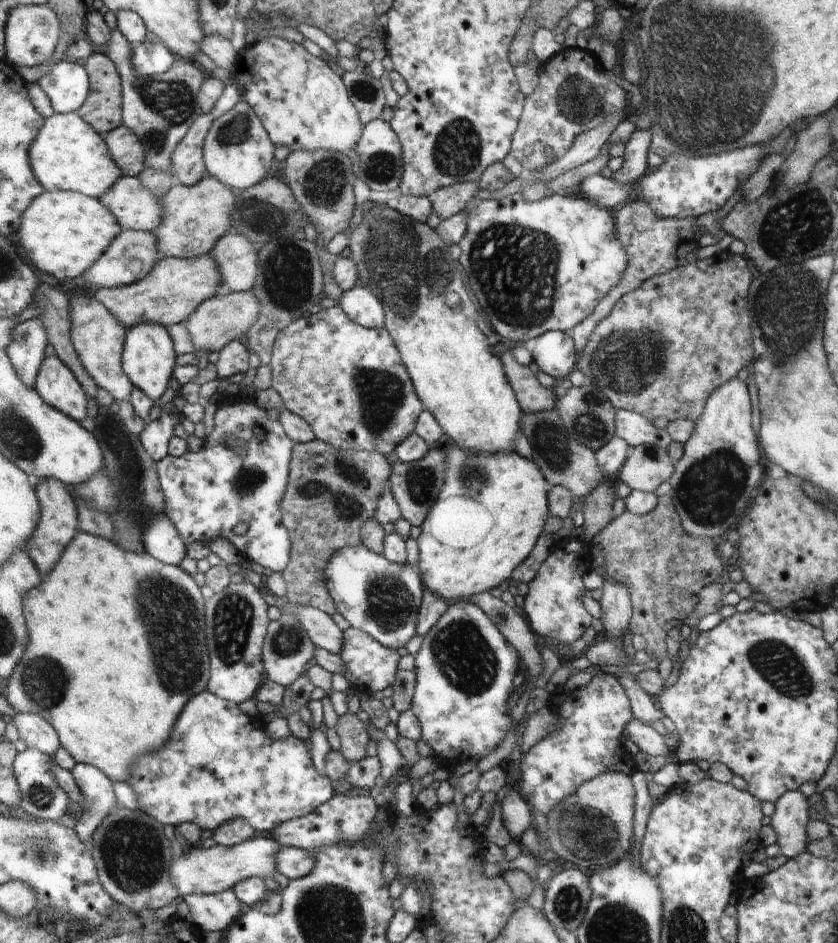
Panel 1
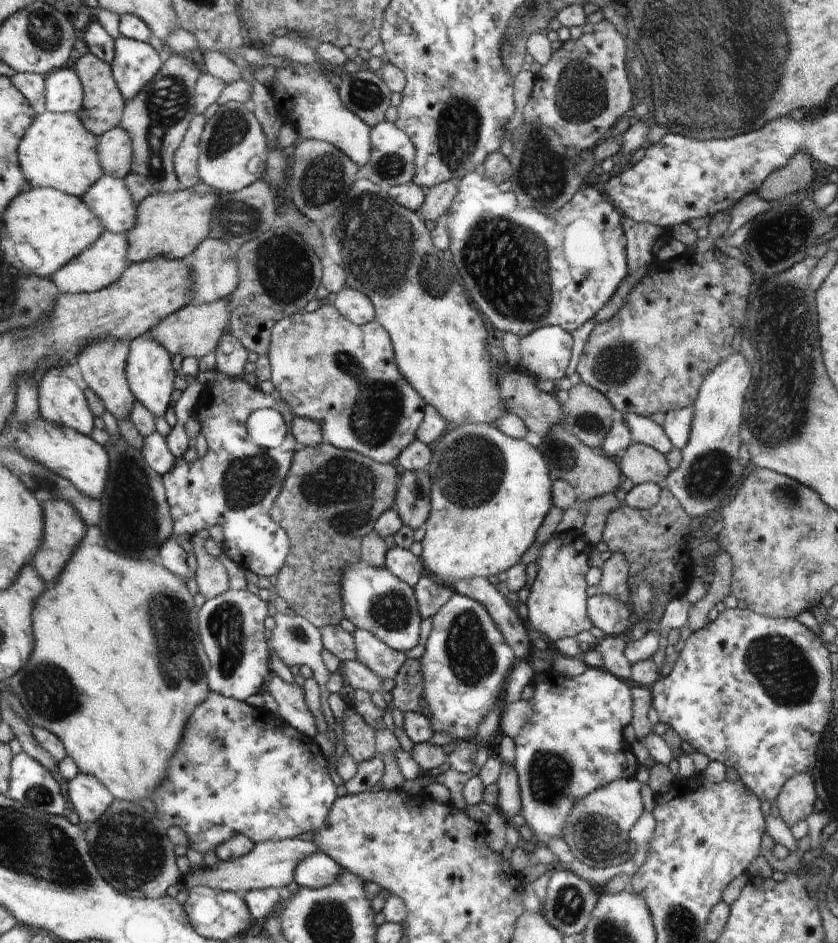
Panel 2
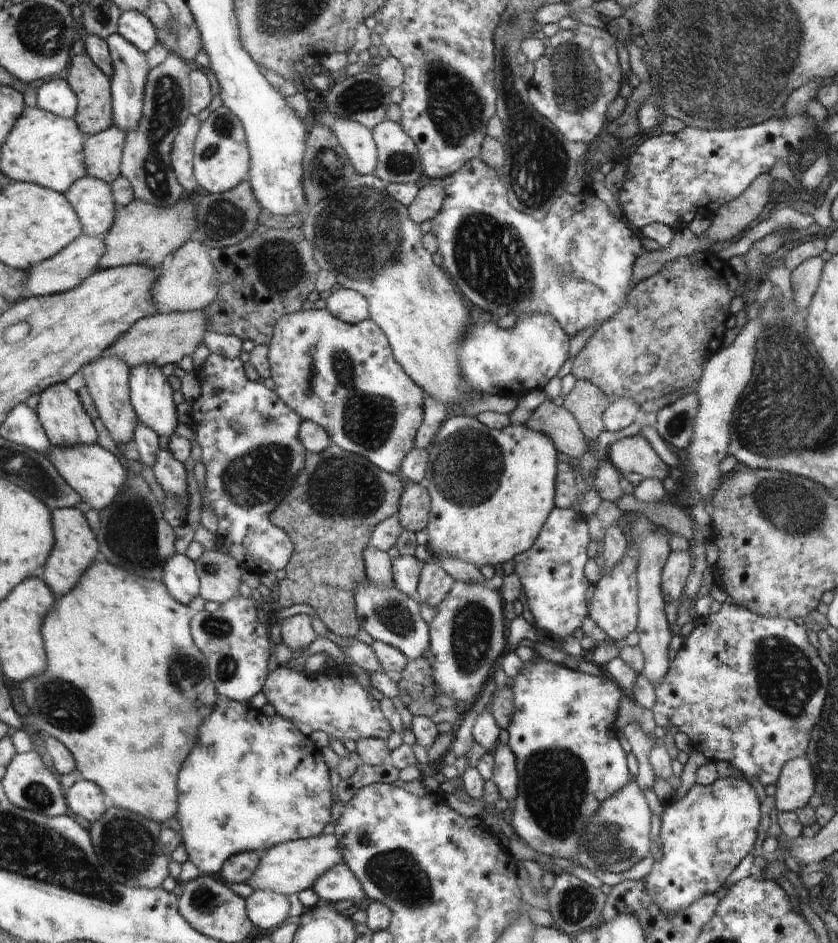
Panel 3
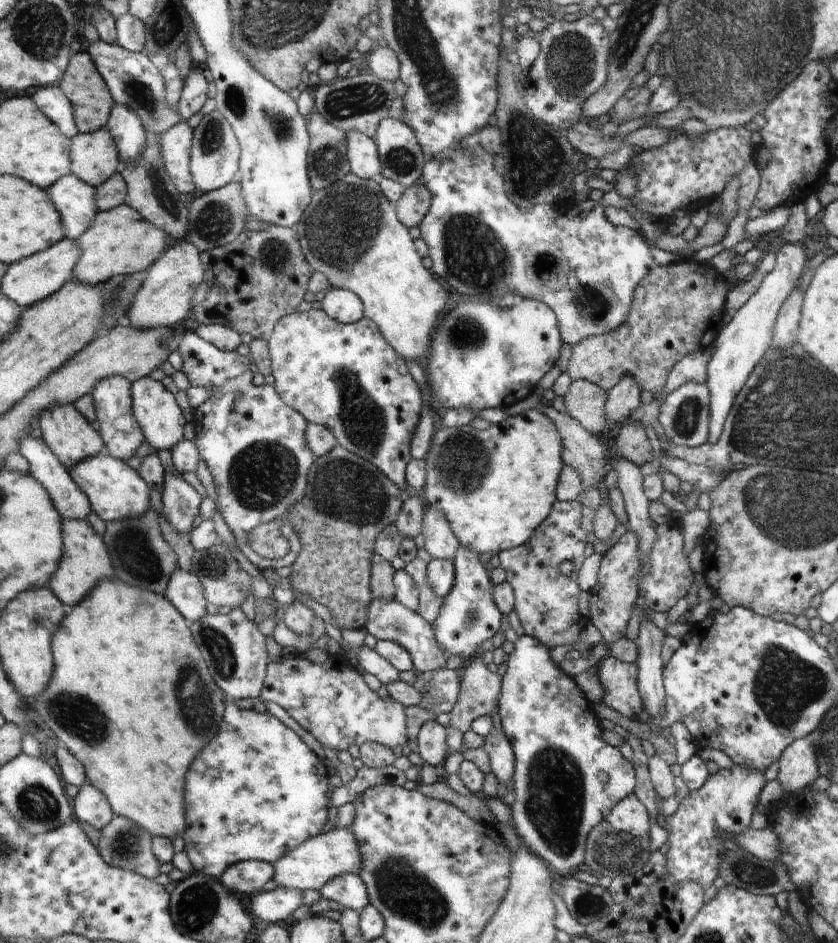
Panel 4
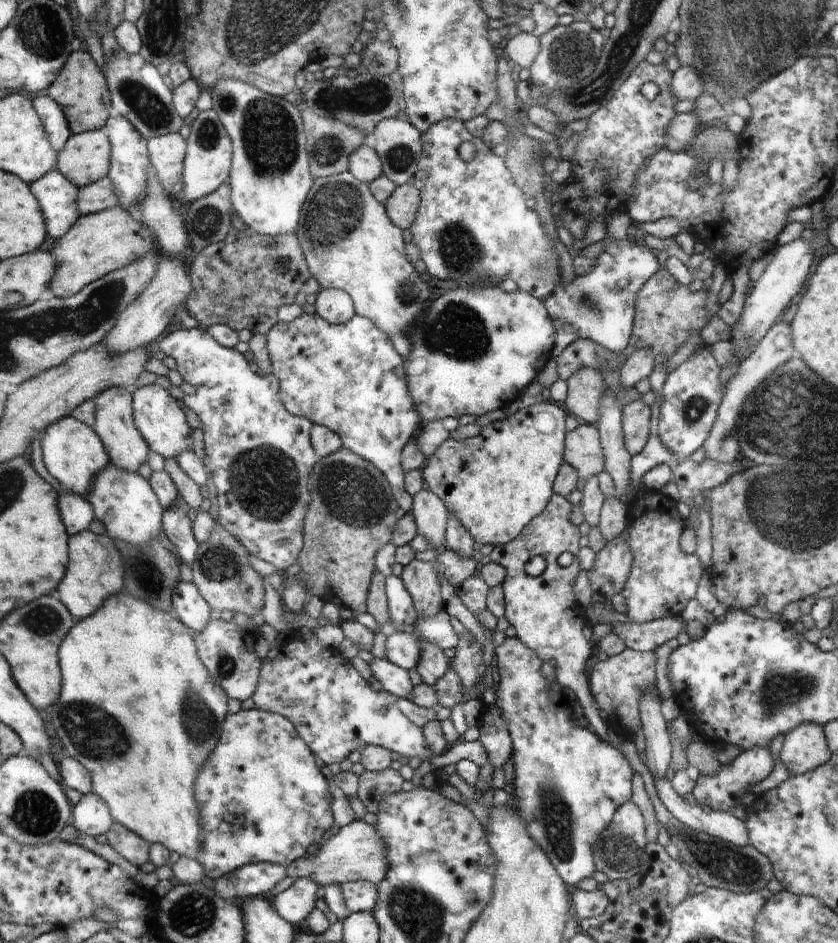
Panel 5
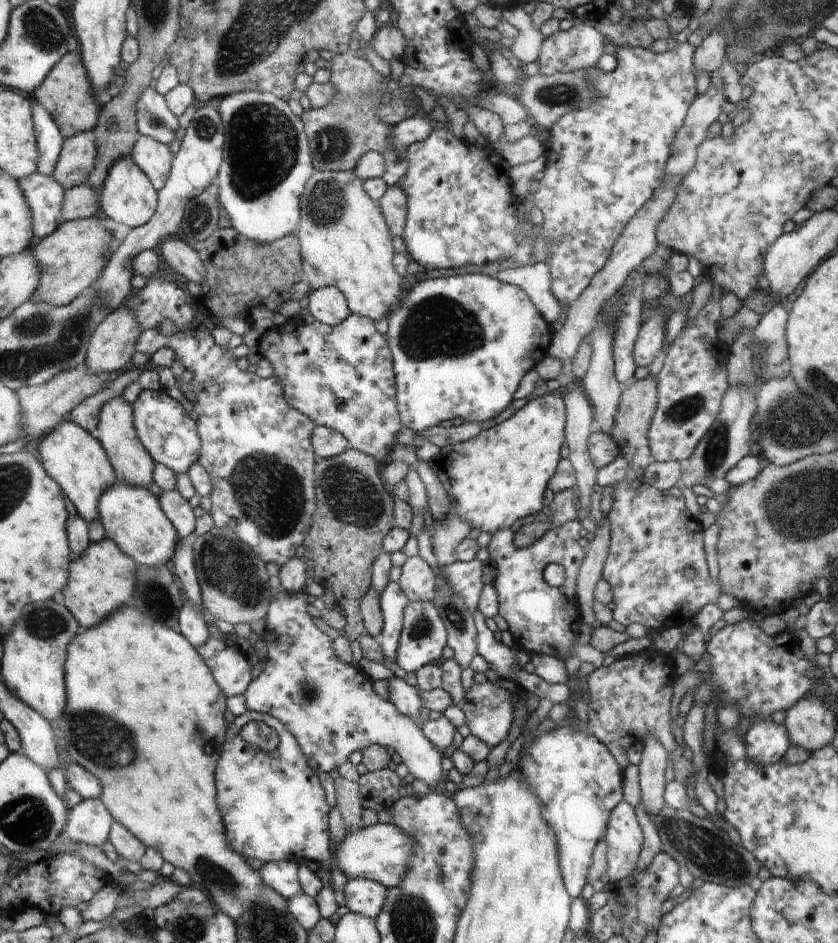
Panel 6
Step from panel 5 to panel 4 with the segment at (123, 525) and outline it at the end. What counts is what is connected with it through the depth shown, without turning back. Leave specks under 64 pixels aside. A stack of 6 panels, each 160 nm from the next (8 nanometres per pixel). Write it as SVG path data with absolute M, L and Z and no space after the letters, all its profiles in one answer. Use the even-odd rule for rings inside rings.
M107 449L95 457L80 461L68 472L82 489L91 504L91 510L106 521L118 521L120 517L140 517L148 510L148 486L142 476L138 476L126 461L114 458Z

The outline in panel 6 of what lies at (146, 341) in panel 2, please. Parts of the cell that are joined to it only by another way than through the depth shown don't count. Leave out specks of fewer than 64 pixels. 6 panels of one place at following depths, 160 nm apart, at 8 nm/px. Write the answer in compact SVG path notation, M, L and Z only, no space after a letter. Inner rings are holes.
M144 389L134 402L134 428L140 442L147 447L147 451L156 462L173 470L176 474L187 470L199 460L199 450L202 446L196 430L196 422L186 414L182 404L172 400L166 389L155 391Z

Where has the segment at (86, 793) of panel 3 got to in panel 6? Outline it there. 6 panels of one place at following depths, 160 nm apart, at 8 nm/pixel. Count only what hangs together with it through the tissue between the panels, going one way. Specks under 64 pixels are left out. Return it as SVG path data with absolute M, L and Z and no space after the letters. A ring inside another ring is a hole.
M99 798L83 799L71 808L65 831L77 845L100 846L114 821Z

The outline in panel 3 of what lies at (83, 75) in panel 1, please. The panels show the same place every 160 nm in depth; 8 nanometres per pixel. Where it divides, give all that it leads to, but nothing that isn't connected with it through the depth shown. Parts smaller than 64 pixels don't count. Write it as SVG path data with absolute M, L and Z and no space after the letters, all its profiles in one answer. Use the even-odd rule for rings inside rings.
M65 77L52 79L37 89L37 107L56 116L74 118L77 111L77 96Z

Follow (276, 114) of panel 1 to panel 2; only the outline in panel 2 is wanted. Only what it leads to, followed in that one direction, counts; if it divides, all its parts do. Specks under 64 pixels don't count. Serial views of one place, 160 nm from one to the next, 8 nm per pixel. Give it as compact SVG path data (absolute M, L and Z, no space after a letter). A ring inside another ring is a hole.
M286 58L283 65L276 68L275 79L268 90L274 102L273 111L277 114L283 111L285 122L298 129L300 139L332 143L344 151L352 162L363 167L370 162L372 154L371 128L342 102L338 84L334 84L330 72L326 74L313 65L302 65Z

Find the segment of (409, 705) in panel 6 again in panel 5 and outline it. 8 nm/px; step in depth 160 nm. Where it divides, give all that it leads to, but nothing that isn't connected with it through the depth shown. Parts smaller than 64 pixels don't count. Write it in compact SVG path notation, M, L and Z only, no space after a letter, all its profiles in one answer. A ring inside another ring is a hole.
M374 657L369 666L384 691L398 698L407 698L409 690L413 687L407 670L392 664L388 659L378 657Z

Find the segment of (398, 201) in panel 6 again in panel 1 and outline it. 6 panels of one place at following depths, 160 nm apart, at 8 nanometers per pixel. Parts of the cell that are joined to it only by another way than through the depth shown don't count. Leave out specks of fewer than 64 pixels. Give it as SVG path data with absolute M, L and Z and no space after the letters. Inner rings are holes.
M470 181L438 189L432 196L433 213L442 221L454 216L466 208L479 189L478 183Z

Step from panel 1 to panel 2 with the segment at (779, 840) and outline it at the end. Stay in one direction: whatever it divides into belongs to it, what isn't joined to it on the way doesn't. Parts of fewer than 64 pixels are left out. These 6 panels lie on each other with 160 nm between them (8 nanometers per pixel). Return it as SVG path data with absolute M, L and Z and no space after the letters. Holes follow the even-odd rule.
M811 773L796 775L786 782L782 792L776 797L779 817L788 827L800 820L806 820L812 814L812 804L817 793L814 792L814 785Z

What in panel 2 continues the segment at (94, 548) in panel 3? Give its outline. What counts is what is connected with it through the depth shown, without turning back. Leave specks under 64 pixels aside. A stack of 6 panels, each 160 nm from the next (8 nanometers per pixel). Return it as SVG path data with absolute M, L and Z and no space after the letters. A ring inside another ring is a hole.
M63 500L46 501L42 504L44 517L44 532L42 544L36 550L30 562L36 570L43 575L44 580L49 583L58 581L58 578L64 573L64 568L68 566L72 556L76 554L76 546L80 546L84 541L84 532L87 532L86 524L82 524L81 514L78 514L71 503Z

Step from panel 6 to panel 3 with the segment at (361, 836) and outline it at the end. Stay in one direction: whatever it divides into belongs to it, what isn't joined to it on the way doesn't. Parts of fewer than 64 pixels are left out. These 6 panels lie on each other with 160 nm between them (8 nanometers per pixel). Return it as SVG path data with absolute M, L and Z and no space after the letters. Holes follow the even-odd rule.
M321 834L318 838L296 839L276 845L270 852L262 854L262 862L254 876L245 884L254 891L265 890L285 894L299 893L311 886L330 868L343 863L344 854L340 840L333 835Z

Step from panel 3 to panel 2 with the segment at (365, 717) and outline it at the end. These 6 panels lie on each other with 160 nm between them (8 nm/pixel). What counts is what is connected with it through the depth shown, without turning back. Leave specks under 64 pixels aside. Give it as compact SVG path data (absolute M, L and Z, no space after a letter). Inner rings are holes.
M278 675L273 676L266 688L278 704L280 718L309 737L316 736L314 717L305 705L303 688L286 683Z

